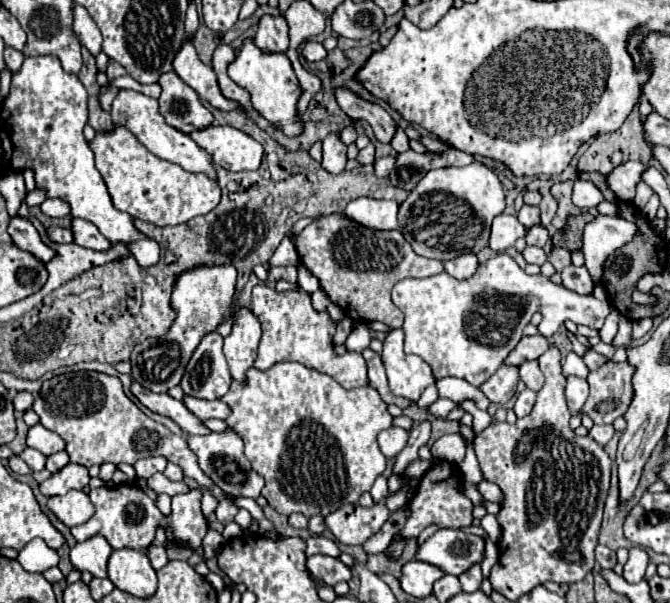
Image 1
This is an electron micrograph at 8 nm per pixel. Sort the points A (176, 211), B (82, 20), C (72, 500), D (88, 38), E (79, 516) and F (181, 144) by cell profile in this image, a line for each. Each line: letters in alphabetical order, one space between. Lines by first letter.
A
B D
C E
F

